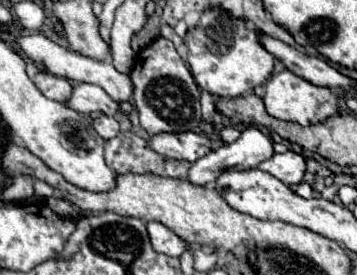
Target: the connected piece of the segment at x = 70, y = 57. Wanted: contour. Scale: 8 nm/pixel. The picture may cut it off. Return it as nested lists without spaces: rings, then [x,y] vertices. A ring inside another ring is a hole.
[[[31,35],[31,37],[21,37],[19,39],[19,45],[21,49],[35,61],[35,63],[43,63],[47,67],[47,71],[51,75],[57,75],[57,77],[65,77],[69,81],[75,81],[75,83],[93,83],[93,85],[99,85],[113,101],[131,101],[133,97],[133,81],[129,75],[125,73],[119,73],[111,61],[93,61],[89,57],[81,57],[69,49],[63,49],[59,47],[57,43],[49,41],[45,35]]]

